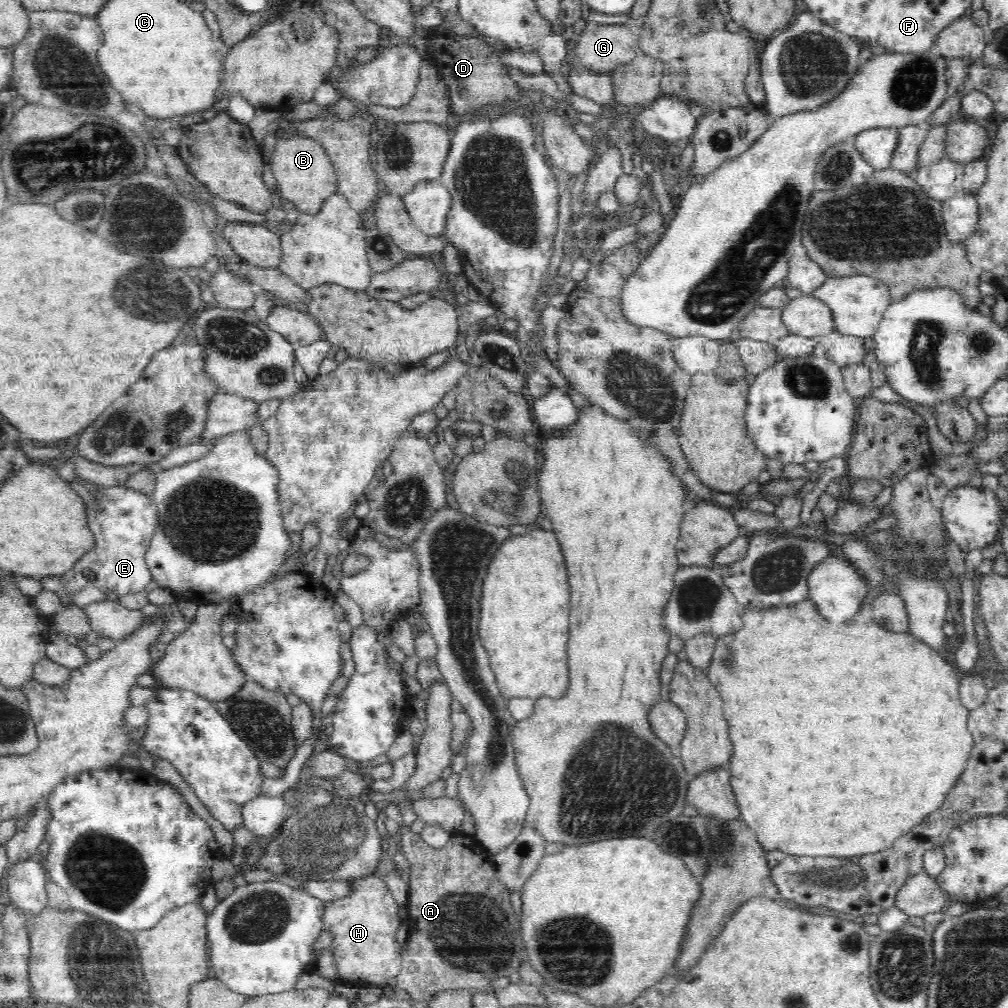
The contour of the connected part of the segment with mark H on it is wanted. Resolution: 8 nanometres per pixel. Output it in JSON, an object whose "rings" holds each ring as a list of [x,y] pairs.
{"rings":[[[364,876],[348,879],[352,892],[344,898],[324,901],[323,930],[334,935],[331,944],[334,952],[338,981],[354,986],[386,987],[401,970],[403,948],[396,941],[401,926],[398,903],[380,876]]]}

